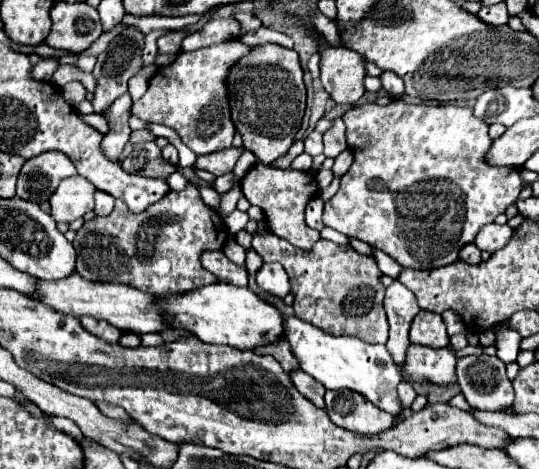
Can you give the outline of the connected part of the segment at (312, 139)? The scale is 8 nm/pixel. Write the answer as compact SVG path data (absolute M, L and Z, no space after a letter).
M313 131L307 139L305 139L305 153L309 153L309 155L319 155L319 153L323 153L323 139L321 139L321 133L317 133L317 131Z

